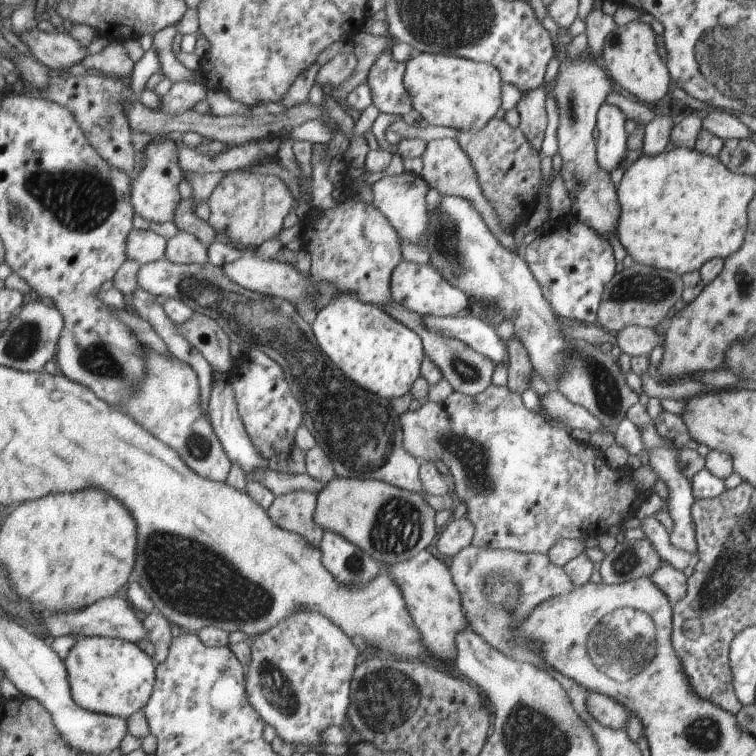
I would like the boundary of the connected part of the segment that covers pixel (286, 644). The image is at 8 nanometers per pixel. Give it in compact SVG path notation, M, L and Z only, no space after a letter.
M303 610L251 640L251 643L252 661L247 669L247 689L249 700L257 712L275 728L284 742L291 745L324 744L322 732L325 727L339 726L343 717L347 716L351 702L352 674L359 656L349 637L321 613Z

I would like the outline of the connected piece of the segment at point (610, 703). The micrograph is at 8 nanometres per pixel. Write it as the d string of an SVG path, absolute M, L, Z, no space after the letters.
M588 691L586 709L601 726L616 731L624 730L631 714L623 705L615 702L611 697L593 691Z

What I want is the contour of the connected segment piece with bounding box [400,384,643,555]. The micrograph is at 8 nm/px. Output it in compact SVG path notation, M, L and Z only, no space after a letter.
M490 384L485 390L476 395L466 395L465 393L452 391L441 402L432 403L427 401L425 404L419 405L419 408L415 411L402 413L400 421L404 428L404 448L409 454L426 461L441 460L443 464L448 466L449 479L453 481L459 502L463 501L465 503L465 514L463 516L472 523L474 528L470 540L471 545L481 548L494 548L495 550L503 549L545 555L561 539L584 541L591 537L600 536L605 533L605 530L609 530L613 524L619 526L629 514L629 504L633 504L633 512L635 512L635 506L639 506L643 502L643 498L641 500L635 498L635 496L639 496L639 488L637 488L636 480L631 478L625 470L613 470L605 462L601 464L599 450L589 446L588 442L587 450L585 450L585 444L579 444L575 440L571 440L571 444L569 444L569 436L567 436L567 432L563 430L563 427L550 425L539 414L527 409L521 403L520 394L508 389L505 385L496 386Z

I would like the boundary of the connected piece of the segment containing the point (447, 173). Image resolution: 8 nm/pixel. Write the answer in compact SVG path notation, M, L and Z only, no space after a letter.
M445 137L443 139L431 139L424 143L425 148L420 156L422 168L419 175L427 182L428 188L435 188L441 197L443 195L453 195L470 200L475 210L481 215L487 228L493 233L493 236L502 241L504 247L507 247L514 253L517 252L513 245L512 234L501 228L495 211L488 205L486 198L483 196L469 157L464 153L464 150L459 144L457 144L457 141Z

